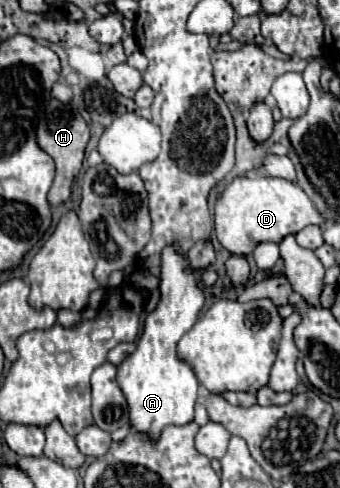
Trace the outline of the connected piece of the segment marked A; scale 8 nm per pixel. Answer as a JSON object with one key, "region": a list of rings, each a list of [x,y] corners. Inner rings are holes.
{"region":[[[179,241],[169,243],[161,251],[159,303],[145,319],[135,353],[117,367],[117,383],[127,397],[133,429],[157,437],[167,425],[185,425],[193,421],[199,381],[193,367],[177,355],[177,343],[195,325],[203,305],[205,289],[191,269],[187,255],[181,253]]]}

